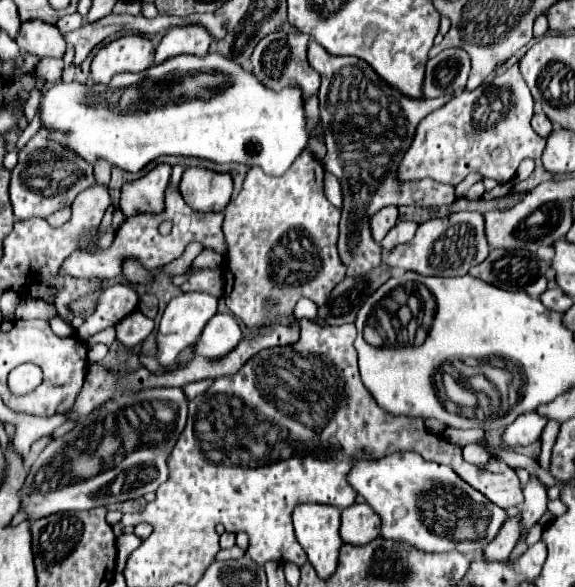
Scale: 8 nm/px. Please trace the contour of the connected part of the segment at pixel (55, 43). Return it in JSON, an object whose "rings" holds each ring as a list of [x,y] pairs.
{"rings":[[[26,21],[22,23],[16,43],[22,51],[32,53],[36,57],[56,57],[62,59],[66,51],[64,35],[58,31],[56,25],[44,21]]]}

